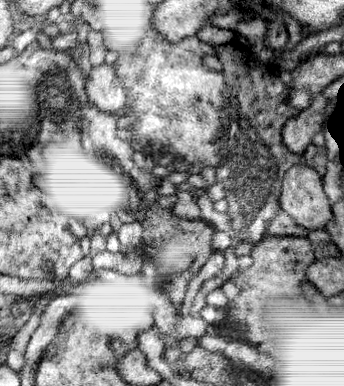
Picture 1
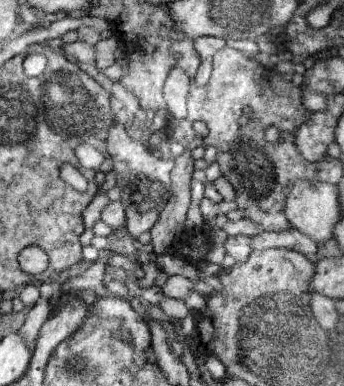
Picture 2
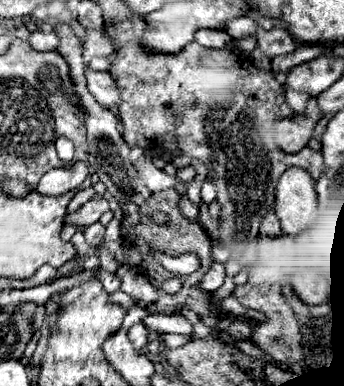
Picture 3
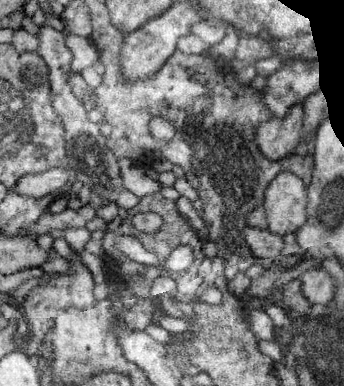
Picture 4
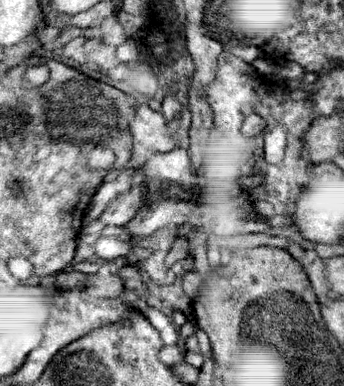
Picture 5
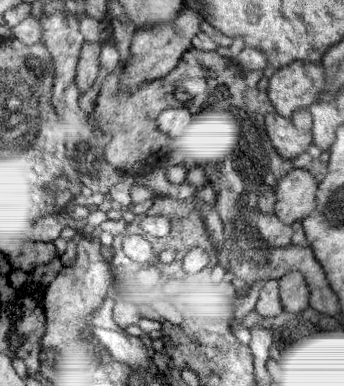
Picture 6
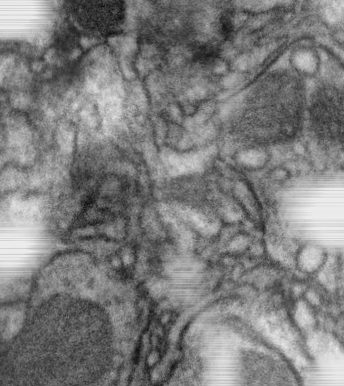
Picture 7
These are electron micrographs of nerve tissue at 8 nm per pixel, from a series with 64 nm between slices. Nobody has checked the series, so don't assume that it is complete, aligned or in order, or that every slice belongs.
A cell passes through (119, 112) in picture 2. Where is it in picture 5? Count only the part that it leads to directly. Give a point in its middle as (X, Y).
(151, 132)

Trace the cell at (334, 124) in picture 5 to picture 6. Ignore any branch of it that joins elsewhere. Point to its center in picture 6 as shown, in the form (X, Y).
(288, 137)

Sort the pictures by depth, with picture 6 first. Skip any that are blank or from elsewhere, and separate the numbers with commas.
6, 4, 3, 1, 2, 7, 5

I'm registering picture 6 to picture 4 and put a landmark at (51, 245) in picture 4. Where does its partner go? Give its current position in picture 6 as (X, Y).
(70, 244)

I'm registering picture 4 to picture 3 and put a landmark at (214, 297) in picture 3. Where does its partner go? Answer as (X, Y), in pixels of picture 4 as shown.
(229, 288)

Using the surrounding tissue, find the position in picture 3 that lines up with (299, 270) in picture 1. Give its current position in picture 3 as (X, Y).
(289, 278)

